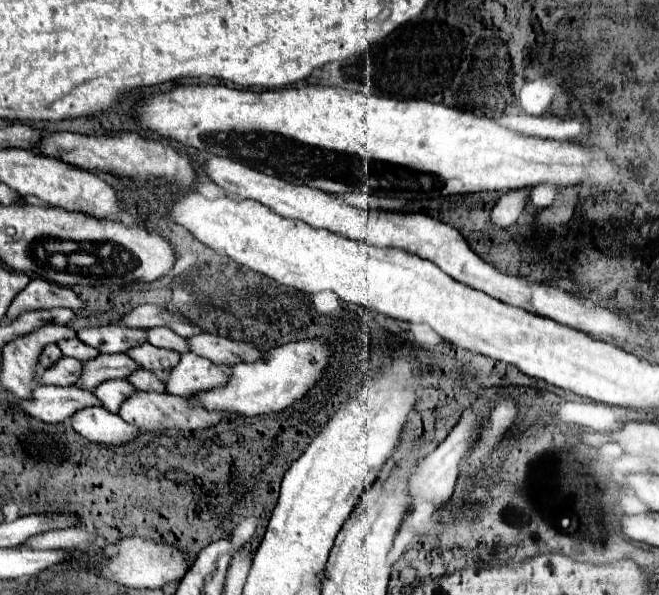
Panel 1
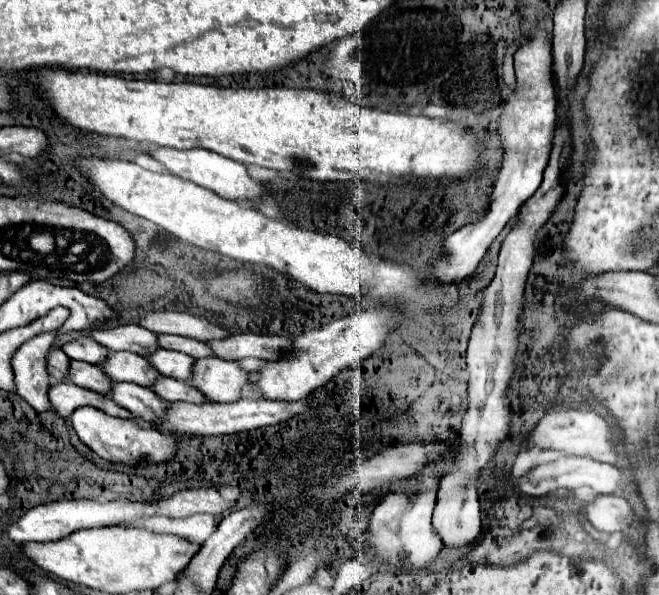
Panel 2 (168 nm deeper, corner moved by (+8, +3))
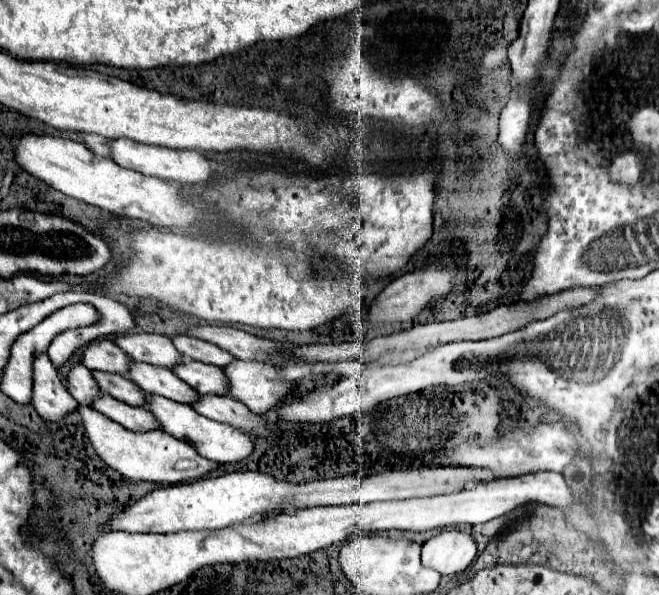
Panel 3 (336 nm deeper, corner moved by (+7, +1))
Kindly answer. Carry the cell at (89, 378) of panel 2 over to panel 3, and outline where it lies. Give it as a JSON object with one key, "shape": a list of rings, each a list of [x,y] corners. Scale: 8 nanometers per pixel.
{"shape":[[[92,372],[92,374],[104,394],[110,394],[112,398],[126,402],[130,406],[142,406],[146,402],[146,394],[126,376],[110,374],[110,372]]]}

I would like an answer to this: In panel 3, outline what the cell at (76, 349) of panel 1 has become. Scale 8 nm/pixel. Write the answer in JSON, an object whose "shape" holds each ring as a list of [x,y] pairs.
{"shape":[[[96,340],[86,346],[82,364],[88,370],[102,370],[102,372],[112,372],[112,374],[128,374],[132,358],[124,354],[112,340]]]}

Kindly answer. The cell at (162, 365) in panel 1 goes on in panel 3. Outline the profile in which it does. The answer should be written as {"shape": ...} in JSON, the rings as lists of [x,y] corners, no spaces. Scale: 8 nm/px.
{"shape":[[[188,358],[174,366],[172,370],[178,378],[182,378],[200,394],[228,394],[228,378],[224,378],[222,368]]]}

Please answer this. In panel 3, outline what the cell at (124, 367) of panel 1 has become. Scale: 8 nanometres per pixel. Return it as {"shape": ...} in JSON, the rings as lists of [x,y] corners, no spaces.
{"shape":[[[132,362],[126,376],[134,384],[138,384],[146,394],[164,396],[182,404],[188,404],[192,402],[192,398],[196,398],[196,390],[192,390],[186,382],[180,382],[180,378],[176,378],[170,368],[152,366],[144,362]]]}

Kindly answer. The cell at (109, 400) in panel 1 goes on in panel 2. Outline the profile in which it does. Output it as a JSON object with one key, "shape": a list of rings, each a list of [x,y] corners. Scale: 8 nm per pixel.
{"shape":[[[111,382],[111,390],[107,392],[115,404],[127,408],[135,416],[143,416],[145,420],[157,420],[163,416],[165,400],[155,396],[149,388],[131,384],[131,382]]]}

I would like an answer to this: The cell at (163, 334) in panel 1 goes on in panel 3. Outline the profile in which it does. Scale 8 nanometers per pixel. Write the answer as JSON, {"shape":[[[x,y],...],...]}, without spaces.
{"shape":[[[174,336],[172,338],[174,346],[180,350],[180,354],[184,354],[186,358],[194,358],[200,360],[204,364],[214,364],[214,366],[228,366],[228,362],[234,360],[232,354],[228,354],[226,350],[200,340],[200,338],[192,338],[192,336]]]}

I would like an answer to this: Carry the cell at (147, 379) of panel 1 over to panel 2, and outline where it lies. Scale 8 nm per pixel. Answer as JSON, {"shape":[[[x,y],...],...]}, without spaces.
{"shape":[[[159,376],[151,390],[161,396],[167,402],[177,402],[177,400],[187,400],[187,402],[207,402],[207,398],[197,392],[195,388],[191,388],[187,382],[175,380],[175,378],[167,378],[167,376]]]}

